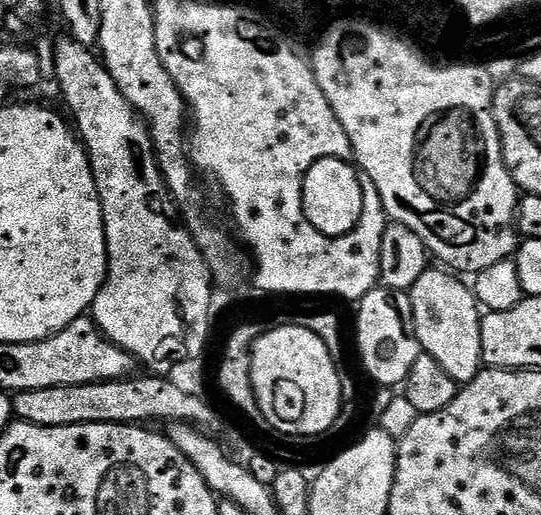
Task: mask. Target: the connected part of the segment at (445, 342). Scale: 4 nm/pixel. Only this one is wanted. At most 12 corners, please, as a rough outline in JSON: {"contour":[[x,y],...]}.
{"contour":[[457,275],[408,289],[423,353],[459,386],[484,368],[483,313]]}

